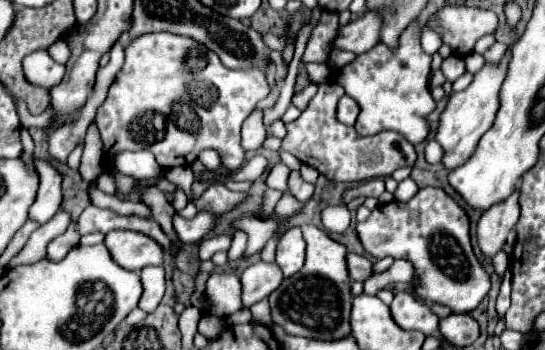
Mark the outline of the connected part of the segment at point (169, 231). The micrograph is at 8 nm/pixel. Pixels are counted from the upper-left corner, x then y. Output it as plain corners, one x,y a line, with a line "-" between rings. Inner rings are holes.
151,187
151,189
143,189
143,191
141,191
141,197
143,197
143,203
147,203
147,205
151,207
153,219
161,225
161,229
165,231
165,235
169,235
173,243
181,245
179,237
175,237
173,223
171,223
171,221
173,221
173,215
175,215
175,209
173,209
173,205
165,199
165,195
163,195
159,189

